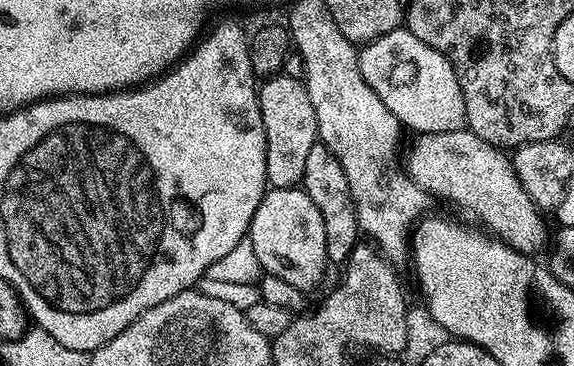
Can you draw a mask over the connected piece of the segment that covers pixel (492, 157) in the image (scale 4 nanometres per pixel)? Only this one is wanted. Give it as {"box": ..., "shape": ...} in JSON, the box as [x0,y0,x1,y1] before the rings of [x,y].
{"box":[404,129,546,256],"shape":[[[468,129],[449,131],[448,133],[418,133],[413,136],[414,144],[410,152],[404,155],[404,170],[420,189],[424,189],[435,200],[447,199],[466,211],[475,215],[473,218],[484,225],[487,232],[493,233],[502,242],[512,249],[522,252],[523,255],[533,256],[546,243],[546,223],[542,220],[543,213],[521,185],[520,178],[516,175],[511,163],[511,156],[501,147],[488,145],[476,133]]]}

